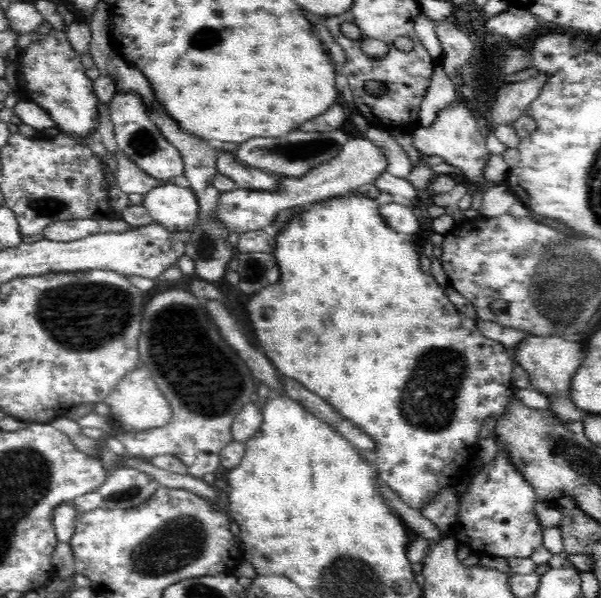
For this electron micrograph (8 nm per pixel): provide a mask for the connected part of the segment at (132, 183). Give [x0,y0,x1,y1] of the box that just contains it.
[116,151,169,194]

